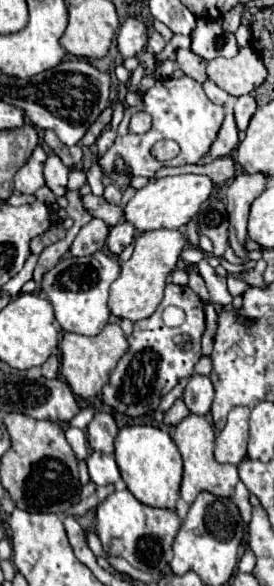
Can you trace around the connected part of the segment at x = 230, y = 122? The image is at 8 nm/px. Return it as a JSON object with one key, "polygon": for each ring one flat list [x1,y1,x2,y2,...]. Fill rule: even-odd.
{"polygon":[[228,110,226,112,226,118,224,118,224,124,222,124,222,128,218,132,216,142,212,144,208,156,200,164,208,164,208,162,212,162,212,160,216,160,220,156,226,156,236,146,238,146,238,128,236,128,236,122,234,122,234,112]]}

